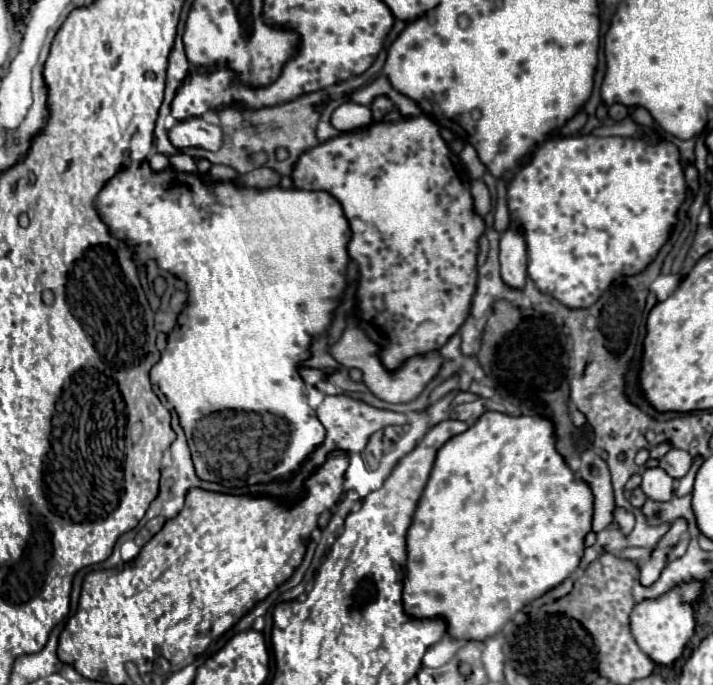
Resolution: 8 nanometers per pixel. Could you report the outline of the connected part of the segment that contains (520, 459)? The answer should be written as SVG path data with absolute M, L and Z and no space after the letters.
M485 412L469 430L453 436L437 450L437 458L425 490L417 502L413 522L407 530L407 576L403 580L403 608L411 618L441 618L447 624L447 634L455 640L485 640L503 630L503 626L531 600L543 596L561 584L577 566L583 556L583 538L591 530L593 518L593 492L587 482L577 480L563 456L555 450L553 424L541 416L513 418L501 412Z

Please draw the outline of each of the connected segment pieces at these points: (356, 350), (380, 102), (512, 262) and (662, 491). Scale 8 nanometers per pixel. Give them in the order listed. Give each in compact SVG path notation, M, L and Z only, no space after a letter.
M355 318L347 320L347 330L343 332L341 340L329 348L333 358L343 364L345 368L359 368L363 372L363 384L383 402L391 404L401 404L401 402L411 402L415 400L423 388L437 376L437 372L443 366L443 356L439 350L431 350L429 354L417 354L413 358L407 358L397 370L387 370L379 358L379 346L367 338L367 334L359 328Z
M385 96L375 98L375 100L373 100L373 104L371 104L373 120L375 120L375 122L379 122L387 112L391 112L391 108L393 108L393 102L391 102L389 98L385 98Z
M511 226L501 234L501 280L513 288L523 290L527 278L527 250L523 234Z
M645 468L643 474L641 474L643 482L641 482L641 490L645 492L647 498L651 500L669 500L671 498L671 492L673 492L673 486L675 486L675 480L663 470L663 468Z

